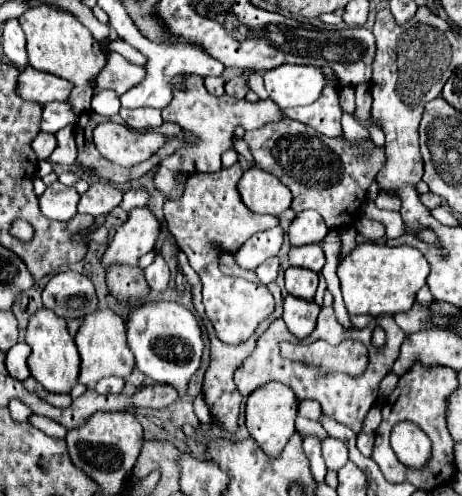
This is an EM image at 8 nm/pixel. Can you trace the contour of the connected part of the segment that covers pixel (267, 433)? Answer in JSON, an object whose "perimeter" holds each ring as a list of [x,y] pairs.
{"perimeter":[[[269,383],[269,387],[261,387],[261,391],[255,391],[253,397],[247,399],[245,409],[247,431],[269,457],[281,455],[283,447],[287,445],[289,437],[295,431],[295,417],[297,417],[297,399],[293,397],[293,391],[289,391],[289,387],[281,383]]]}

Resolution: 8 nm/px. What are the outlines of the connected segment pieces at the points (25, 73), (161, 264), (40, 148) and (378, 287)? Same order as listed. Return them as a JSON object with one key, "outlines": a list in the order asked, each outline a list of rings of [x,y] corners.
{"outlines":[[[[25,67],[17,81],[19,95],[23,99],[35,101],[39,105],[49,103],[49,101],[67,101],[71,89],[73,89],[73,83],[69,83],[57,75],[37,71],[33,67]]],[[[161,255],[155,257],[155,261],[145,269],[145,279],[149,283],[149,287],[157,293],[165,291],[167,285],[169,285],[169,279],[171,279],[171,271],[167,267],[167,263],[163,261]]],[[[41,131],[35,137],[35,141],[33,141],[33,149],[35,149],[35,153],[37,153],[39,159],[49,159],[49,155],[53,153],[55,147],[57,147],[57,139],[55,139],[53,133],[43,133]]],[[[381,243],[357,245],[337,267],[341,281],[341,293],[349,317],[353,315],[381,315],[409,311],[417,291],[425,285],[429,275],[429,263],[421,251],[401,245],[387,247]]]]}

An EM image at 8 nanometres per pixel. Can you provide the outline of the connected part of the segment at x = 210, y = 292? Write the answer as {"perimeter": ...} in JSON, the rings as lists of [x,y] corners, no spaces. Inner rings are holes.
{"perimeter":[[[239,163],[223,167],[215,173],[191,175],[185,183],[185,191],[179,199],[165,201],[165,221],[169,233],[175,237],[179,249],[187,255],[191,267],[203,281],[203,305],[209,321],[213,323],[217,337],[223,343],[239,345],[247,341],[257,325],[273,313],[273,295],[265,285],[247,283],[239,277],[225,277],[219,271],[219,251],[239,249],[251,235],[277,227],[279,219],[273,215],[259,215],[249,211],[239,199],[235,183],[239,183],[243,169]],[[219,245],[219,247],[213,247]]]}

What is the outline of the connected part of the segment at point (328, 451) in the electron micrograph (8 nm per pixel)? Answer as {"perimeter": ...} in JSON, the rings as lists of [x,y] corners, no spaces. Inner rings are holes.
{"perimeter":[[[329,437],[323,441],[323,457],[325,457],[327,469],[339,471],[349,461],[349,449],[343,441]]]}

